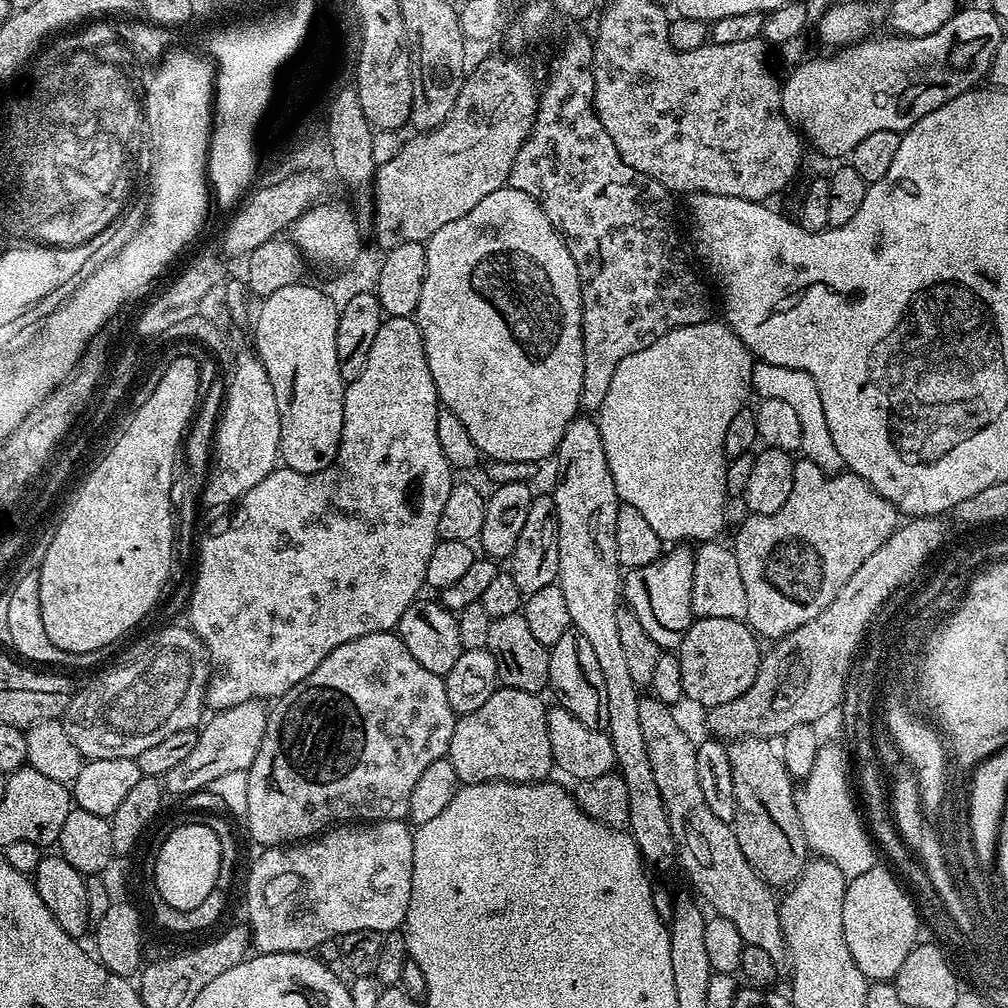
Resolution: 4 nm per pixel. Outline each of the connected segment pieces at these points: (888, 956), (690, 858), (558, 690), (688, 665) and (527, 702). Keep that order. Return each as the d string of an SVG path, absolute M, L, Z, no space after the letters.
M877 866L866 870L866 874L851 877L846 886L846 894L842 898L842 930L846 946L850 946L850 954L854 954L858 970L862 970L869 982L895 981L902 962L906 962L906 954L910 954L910 950L918 943L916 935L920 932L920 926L922 930L922 920L916 917L916 908L912 905L911 898L904 893L905 885L891 871L889 872L883 866Z
M651 694L638 702L638 719L642 738L646 741L646 755L650 758L654 783L658 786L658 794L662 794L662 802L670 818L678 861L688 871L688 880L696 887L695 895L709 909L712 907L715 915L727 918L738 934L742 934L745 944L762 946L777 966L783 965L788 947L782 934L777 893L752 869L750 862L746 862L746 854L742 854L742 846L738 846L731 823L714 818L714 810L706 806L702 782L698 782L696 744L680 729L672 712L669 705Z
M570 630L558 638L556 644L551 645L548 657L550 658L550 678L548 688L556 695L555 703L559 707L570 710L578 722L590 726L590 730L605 731L608 726L606 714L606 682L602 682L602 669L594 659L594 650L586 638L575 630Z
M696 618L684 632L684 641L680 644L678 655L682 666L682 690L685 697L696 704L701 704L704 710L722 706L722 702L734 702L754 682L760 669L762 659L761 641L744 620L734 618Z
M500 686L494 694L490 694L490 699L485 704L478 706L478 710L465 712L457 719L454 734L450 734L446 759L450 762L450 766L454 766L454 774L458 774L461 785L481 784L491 780L538 784L549 779L548 771L553 771L554 765L550 750L548 708L540 699L535 692Z

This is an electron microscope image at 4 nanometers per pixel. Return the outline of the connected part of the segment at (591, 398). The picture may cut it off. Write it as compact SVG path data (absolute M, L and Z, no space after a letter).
M576 32L561 46L560 53L553 58L552 69L548 72L548 85L543 85L540 94L540 105L536 111L536 121L532 127L532 133L529 134L522 150L518 150L518 158L514 158L514 170L510 170L510 178L507 183L507 187L522 190L526 194L530 194L530 198L534 198L540 203L546 218L550 218L550 222L566 242L566 246L574 258L574 266L578 266L580 305L584 319L584 361L582 362L580 406L588 414L599 413L602 402L606 398L606 390L610 390L610 378L614 378L616 364L622 362L622 358L626 358L630 354L638 354L638 350L646 350L646 346L654 346L654 342L658 342L658 338L662 338L670 330L697 324L713 315L712 300L708 297L703 282L696 277L695 270L688 265L688 256L684 253L683 242L680 241L680 228L676 225L676 208L672 205L673 193L664 188L662 182L634 170L634 166L626 166L626 162L622 162L622 154L618 154L618 146L614 146L614 138L610 138L610 134L606 134L606 130L598 118L596 105L592 102L596 89L592 46L593 41L589 37L587 40L582 33Z

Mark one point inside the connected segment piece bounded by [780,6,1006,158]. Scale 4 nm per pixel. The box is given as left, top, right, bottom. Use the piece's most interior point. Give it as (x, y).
(891, 82)

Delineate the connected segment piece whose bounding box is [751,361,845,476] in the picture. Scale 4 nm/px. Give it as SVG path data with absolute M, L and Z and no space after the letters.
M764 361L752 367L751 382L753 393L760 398L779 398L786 402L798 414L798 423L802 425L802 442L800 452L803 459L814 462L828 476L845 471L842 454L838 454L838 446L834 446L834 437L830 434L830 425L826 422L826 413L822 408L822 394L818 392L817 383L810 374L790 367L778 367Z

